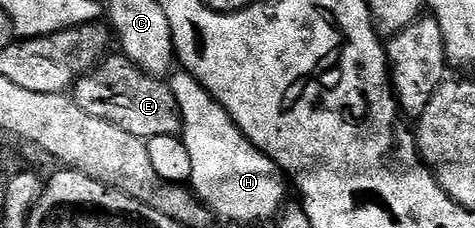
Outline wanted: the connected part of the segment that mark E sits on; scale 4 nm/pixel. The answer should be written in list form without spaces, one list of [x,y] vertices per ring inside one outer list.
[[[122,53],[108,54],[88,75],[75,80],[73,98],[85,113],[93,113],[93,117],[101,117],[101,121],[109,121],[109,125],[117,125],[117,129],[144,141],[162,135],[178,136],[183,125],[170,86],[162,78],[146,75]]]

